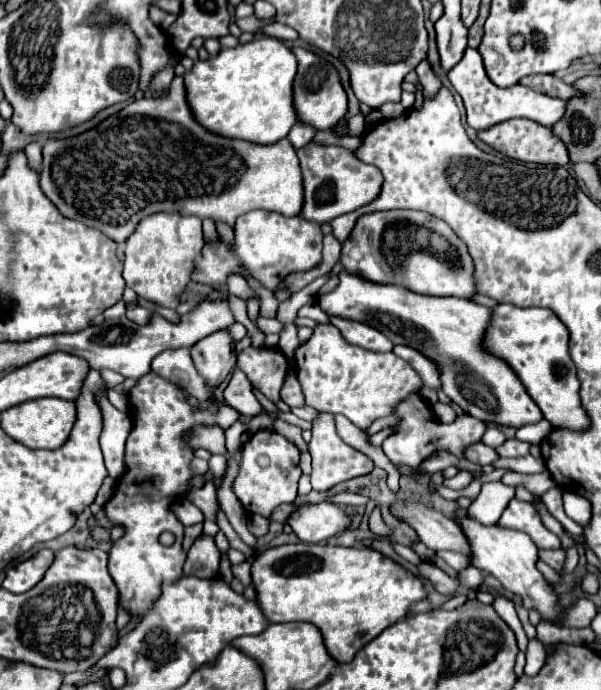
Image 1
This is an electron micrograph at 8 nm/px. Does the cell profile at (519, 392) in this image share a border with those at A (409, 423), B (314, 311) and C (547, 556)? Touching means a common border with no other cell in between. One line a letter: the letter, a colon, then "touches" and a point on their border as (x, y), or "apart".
A: touches (476, 417)
B: touches (320, 307)
C: apart

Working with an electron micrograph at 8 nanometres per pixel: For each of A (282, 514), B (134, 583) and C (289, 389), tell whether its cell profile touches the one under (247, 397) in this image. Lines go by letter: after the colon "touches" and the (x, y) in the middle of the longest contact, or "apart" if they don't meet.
A: apart
B: touches (232, 407)
C: apart

